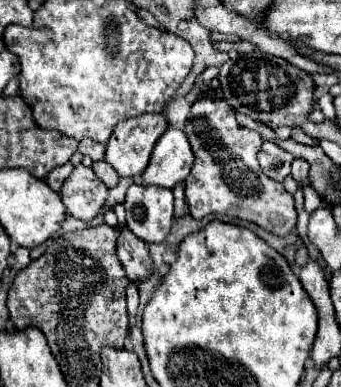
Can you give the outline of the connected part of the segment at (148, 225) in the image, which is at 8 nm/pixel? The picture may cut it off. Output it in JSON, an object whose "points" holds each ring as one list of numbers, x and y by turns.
{"points":[[133,183,125,197,127,229,145,243,161,243,173,225,173,191]]}

